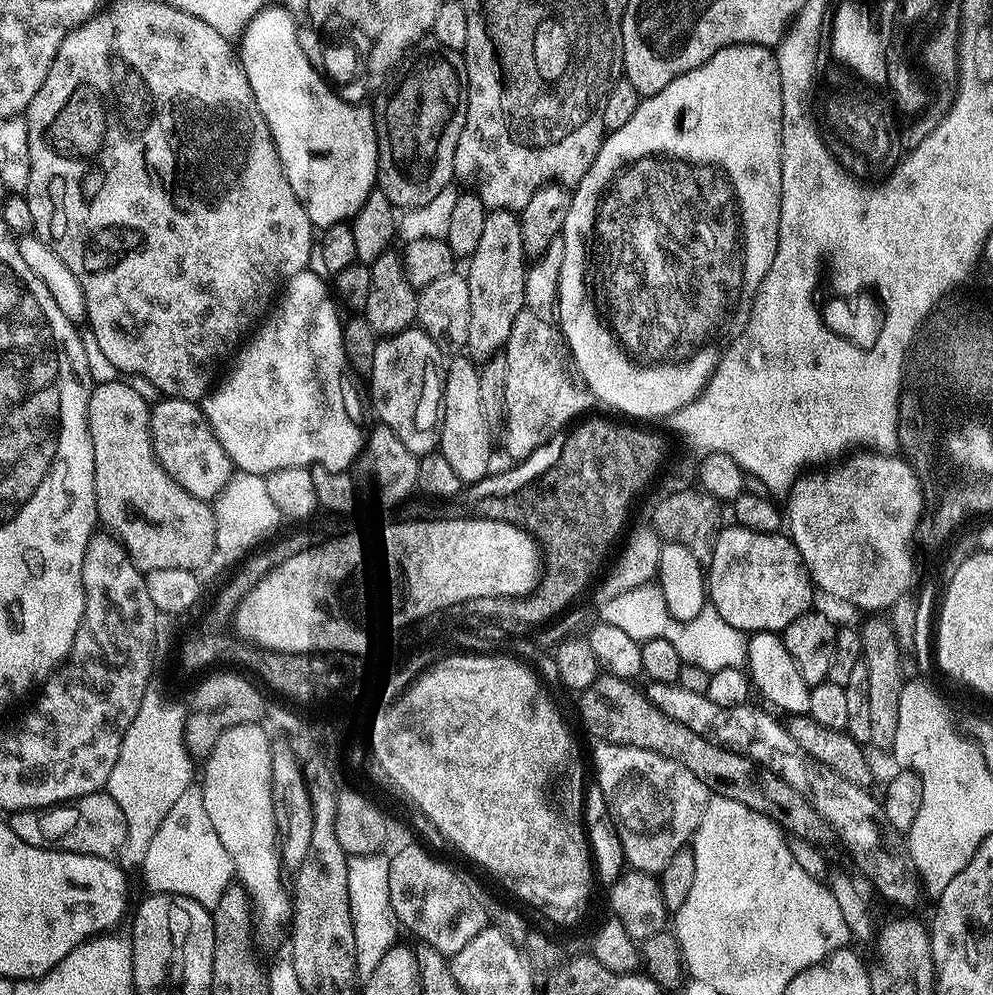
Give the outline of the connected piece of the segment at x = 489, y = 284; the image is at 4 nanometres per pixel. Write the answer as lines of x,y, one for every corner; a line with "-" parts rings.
489,211
478,250
467,261
470,286
470,338
467,355
477,362
487,362
507,345
518,313
525,311
524,277
526,253
522,242
520,217
514,212

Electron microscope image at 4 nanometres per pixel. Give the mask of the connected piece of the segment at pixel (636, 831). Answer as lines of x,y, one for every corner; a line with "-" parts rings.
600,742
595,746
592,764
600,783
598,790
605,796
625,861
637,872
660,874
696,835
698,822
702,822
710,799
708,787
698,782
686,766
662,754
635,748
632,744

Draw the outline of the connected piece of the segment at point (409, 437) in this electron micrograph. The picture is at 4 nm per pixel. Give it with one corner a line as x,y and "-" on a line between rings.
413,326
396,336
381,339
374,350
372,408
381,425
394,434
417,458
437,451
444,403
446,356
436,343

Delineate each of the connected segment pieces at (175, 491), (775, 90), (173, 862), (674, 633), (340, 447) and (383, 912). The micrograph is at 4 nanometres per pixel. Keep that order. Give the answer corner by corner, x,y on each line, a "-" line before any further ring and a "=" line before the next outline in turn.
117,378
105,384
96,384
88,399
88,433
94,450
94,490
98,496
98,520
109,533
123,544
128,556
143,573
150,570
200,570
211,558
216,547
216,516
212,513
212,504
190,495
182,486
178,486
155,459
147,458
141,464
124,472
104,492
104,452
145,452
152,451
150,433
150,406
123,379
=
731,44
728,48
718,50
704,63
694,70
690,70
686,74
682,74
678,78
674,78
674,82
670,82
670,86
666,86
666,90
658,90
658,94
653,96
645,96
641,99
638,110
634,110
634,118
630,118
630,122
626,122
626,126
622,126
618,130
608,132
605,135
602,146
598,150
598,154
594,158
594,162
590,166
590,170
586,172
584,177
580,179
579,184
575,185
572,192
572,201
570,202
570,210
566,214
566,222
564,223
564,231
562,239
564,242
564,258
563,266
560,268
560,286
558,289
558,313
560,312
560,320
558,319
558,327
564,333
565,340
568,341
568,349
572,352
572,362
576,365
577,372
587,384
589,392
597,401
600,400
604,404
609,404
612,408
617,408
620,412
625,412
628,416
637,416
637,421
648,422
644,420
656,420
659,416
665,418
671,417
680,408
685,408
688,404
699,396
708,384
708,377
716,368
716,363
720,361
724,349
744,332
744,327
748,325
748,320
752,317
752,302
756,298
756,291
760,289
760,283
766,278
766,274
770,270
770,266
774,262
774,254
776,247
780,241
780,203
782,202
782,78
778,76
778,62
776,54
772,48
763,48
761,44
=
199,787
188,788
186,794
181,794
178,802
170,806
170,814
162,818
158,834
154,834
154,838
150,838
150,846
146,846
143,872
149,893
185,896
209,910
216,907
228,885
233,883
230,854
226,854
226,846
222,846
210,822
210,814
206,814
204,793
=
647,584
612,598
607,618
612,626
621,628
630,638
638,641
664,639
678,650
685,665
693,664
704,674
711,674
723,668
744,668
748,659
748,636
730,626
715,608
706,606
698,616
688,621
677,620
669,612
669,606
659,585
=
309,270
299,272
283,285
279,300
267,319
255,329
256,337
248,348
241,347
241,352
235,353
236,369
224,381
219,381
220,388
218,384
204,397
205,421
240,472
265,477
279,468
309,466
348,472
363,449
366,427
364,412
352,385
354,376
344,353
344,326
329,281
=
383,854
353,856
348,861
348,889
350,890
350,914
356,939
356,967
361,973
373,972
382,962
386,950
397,943
398,921
390,906
389,857

